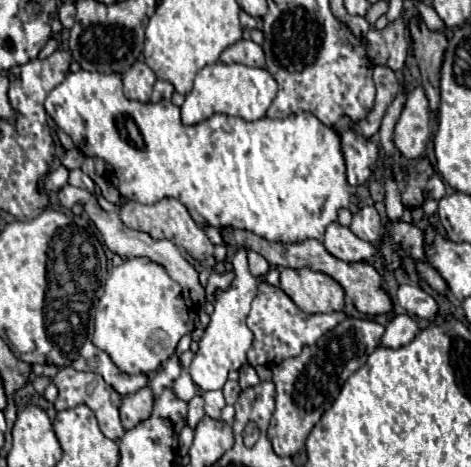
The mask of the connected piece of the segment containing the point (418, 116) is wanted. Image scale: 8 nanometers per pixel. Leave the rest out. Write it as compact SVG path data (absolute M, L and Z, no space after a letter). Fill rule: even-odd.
M418 86L412 92L408 92L408 100L394 130L394 144L398 152L408 160L420 158L426 150L426 144L430 140L428 114L428 98L424 90Z

